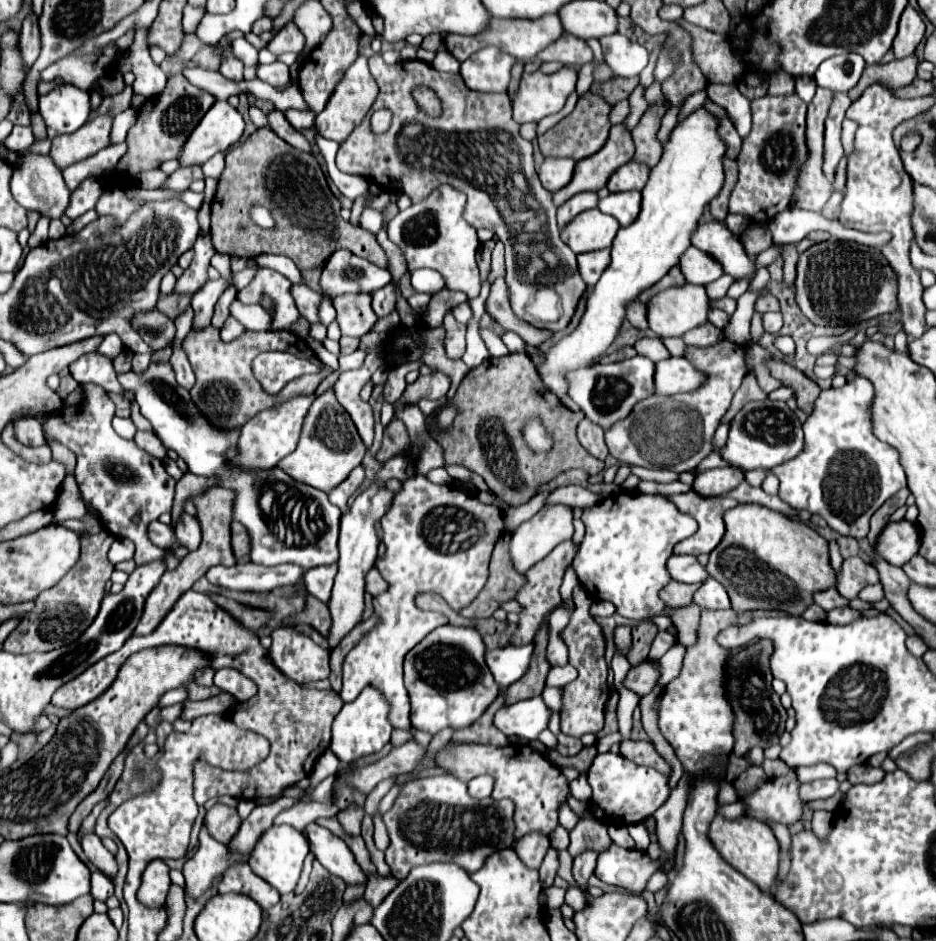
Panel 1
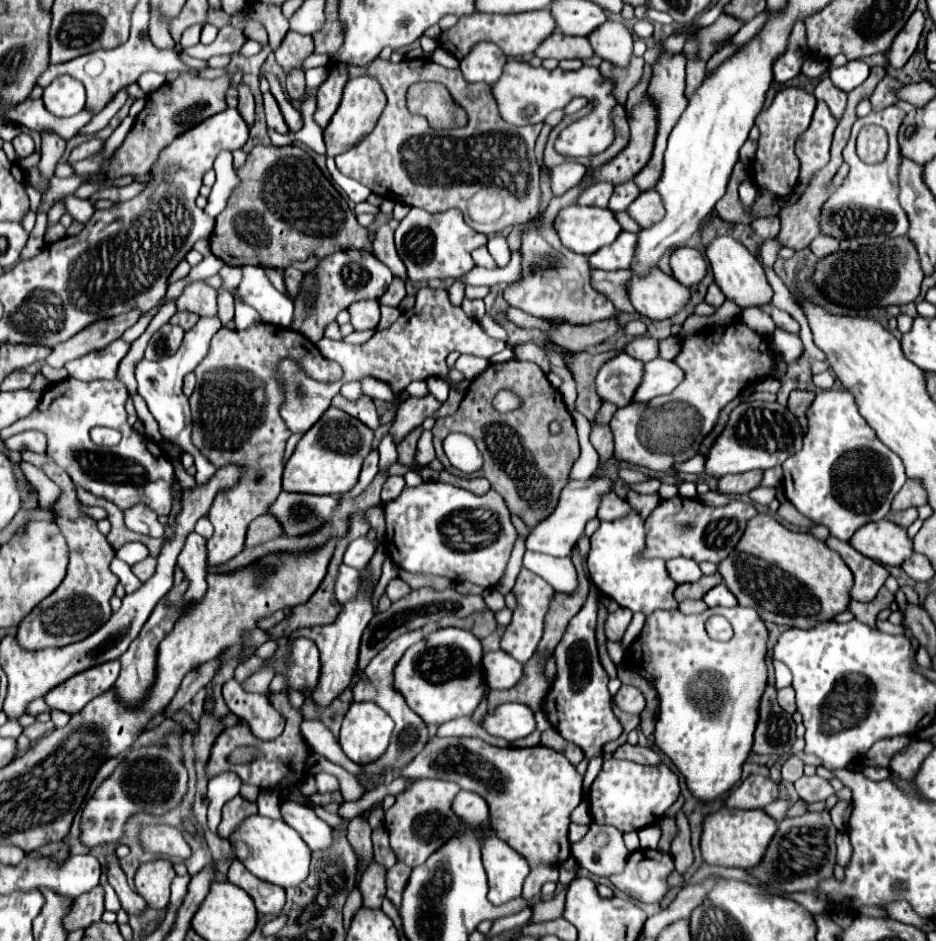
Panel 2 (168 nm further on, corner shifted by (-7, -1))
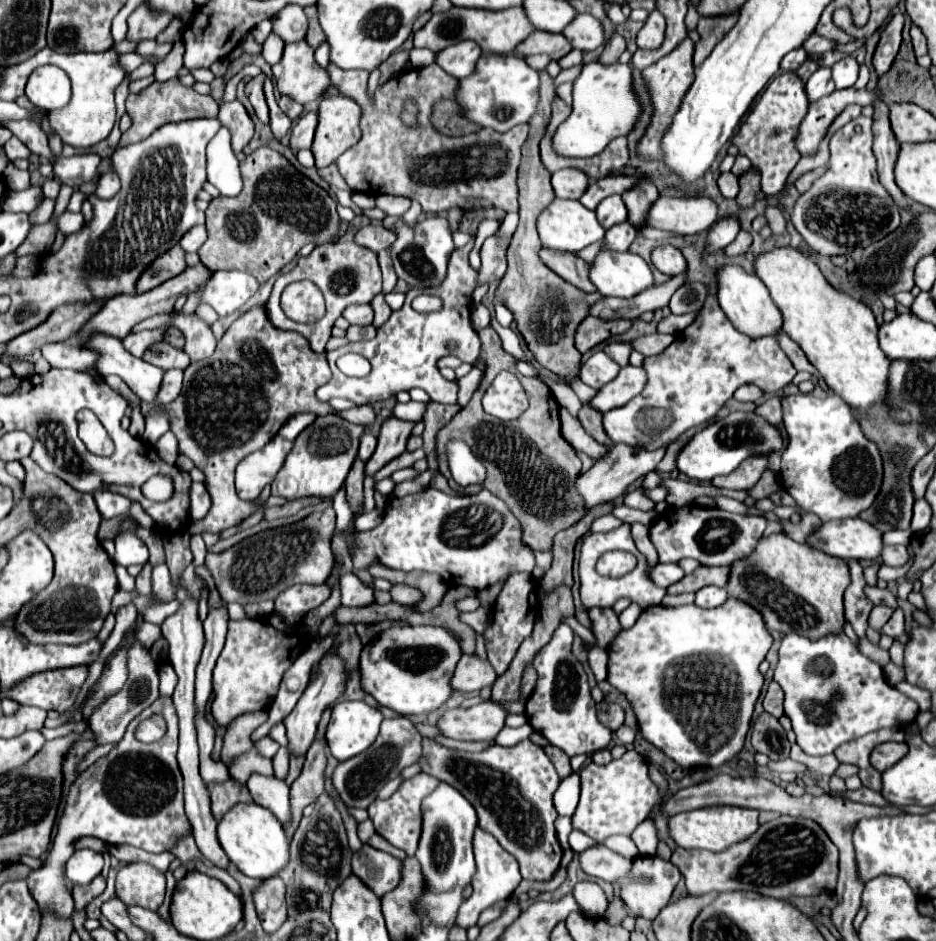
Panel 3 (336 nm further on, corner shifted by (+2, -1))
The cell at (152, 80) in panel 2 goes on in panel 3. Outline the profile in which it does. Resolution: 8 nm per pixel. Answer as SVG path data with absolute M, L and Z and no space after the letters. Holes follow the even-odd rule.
M176 41L172 45L172 51L156 65L156 79L158 81L166 81L172 77L178 77L178 71L182 67L182 55L184 55L184 43Z

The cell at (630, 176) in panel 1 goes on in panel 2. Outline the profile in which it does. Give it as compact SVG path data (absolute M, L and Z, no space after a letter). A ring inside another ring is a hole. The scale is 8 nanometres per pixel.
M625 181L621 185L615 187L613 195L611 195L611 201L609 201L609 209L611 211L625 211L629 207L629 203L641 193L641 189L631 181Z

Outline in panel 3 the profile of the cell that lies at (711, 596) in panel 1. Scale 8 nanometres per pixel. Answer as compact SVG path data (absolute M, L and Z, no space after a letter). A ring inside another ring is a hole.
M710 585L710 587L704 587L696 593L696 605L698 607L716 607L716 605L722 605L726 599L728 599L728 593L722 587Z

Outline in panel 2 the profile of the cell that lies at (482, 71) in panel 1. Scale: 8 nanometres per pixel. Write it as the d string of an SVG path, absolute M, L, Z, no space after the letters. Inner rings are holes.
M477 43L473 51L461 59L461 71L463 77L469 83L487 83L493 85L503 73L503 67L507 63L507 55L493 43Z

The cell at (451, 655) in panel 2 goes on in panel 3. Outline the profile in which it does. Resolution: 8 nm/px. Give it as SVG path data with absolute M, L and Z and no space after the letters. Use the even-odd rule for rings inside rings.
M394 625L380 633L380 637L368 645L364 645L360 655L360 677L362 677L362 689L370 693L382 707L388 707L400 715L422 715L436 707L440 707L450 695L450 677L456 669L456 663L460 659L460 643L458 639L444 631L442 627L400 627Z

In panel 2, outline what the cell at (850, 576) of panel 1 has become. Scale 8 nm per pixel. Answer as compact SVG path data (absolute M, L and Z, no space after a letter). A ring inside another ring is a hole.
M829 537L825 543L843 557L843 561L849 565L849 569L855 577L855 585L851 589L851 599L863 601L863 603L871 601L877 595L877 591L883 587L885 579L889 577L889 571L881 563L861 555L849 543L839 541L837 537Z

